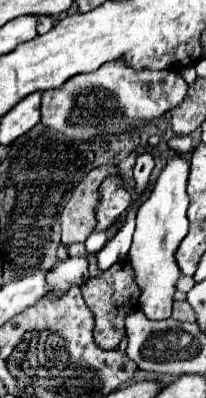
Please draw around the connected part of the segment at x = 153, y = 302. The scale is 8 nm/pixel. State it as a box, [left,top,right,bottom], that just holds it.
[129,154,189,320]

